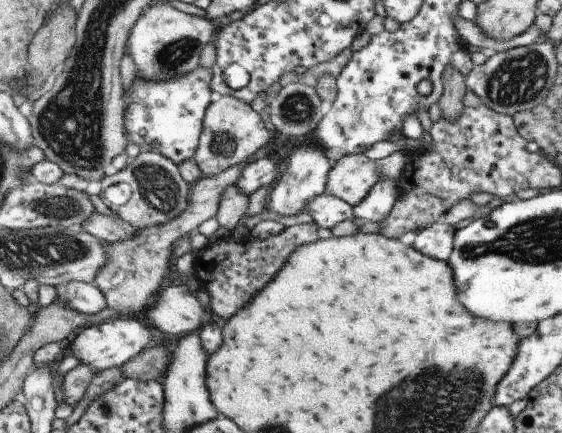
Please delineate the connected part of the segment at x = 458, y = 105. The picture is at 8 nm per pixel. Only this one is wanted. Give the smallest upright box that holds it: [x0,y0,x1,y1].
[439,67,469,120]

